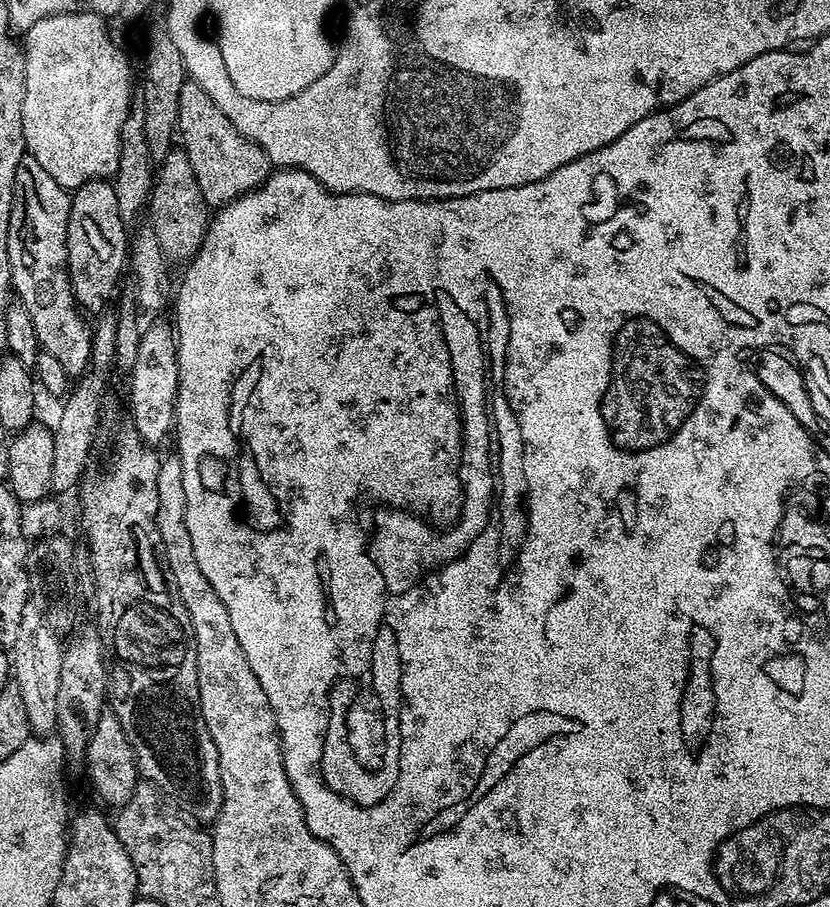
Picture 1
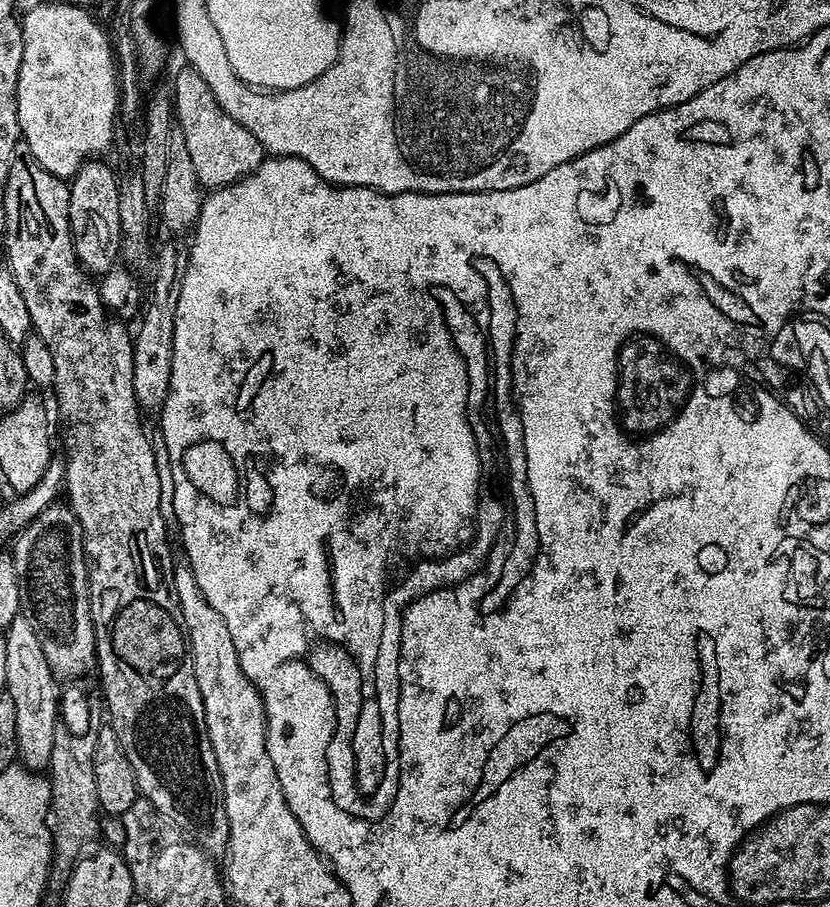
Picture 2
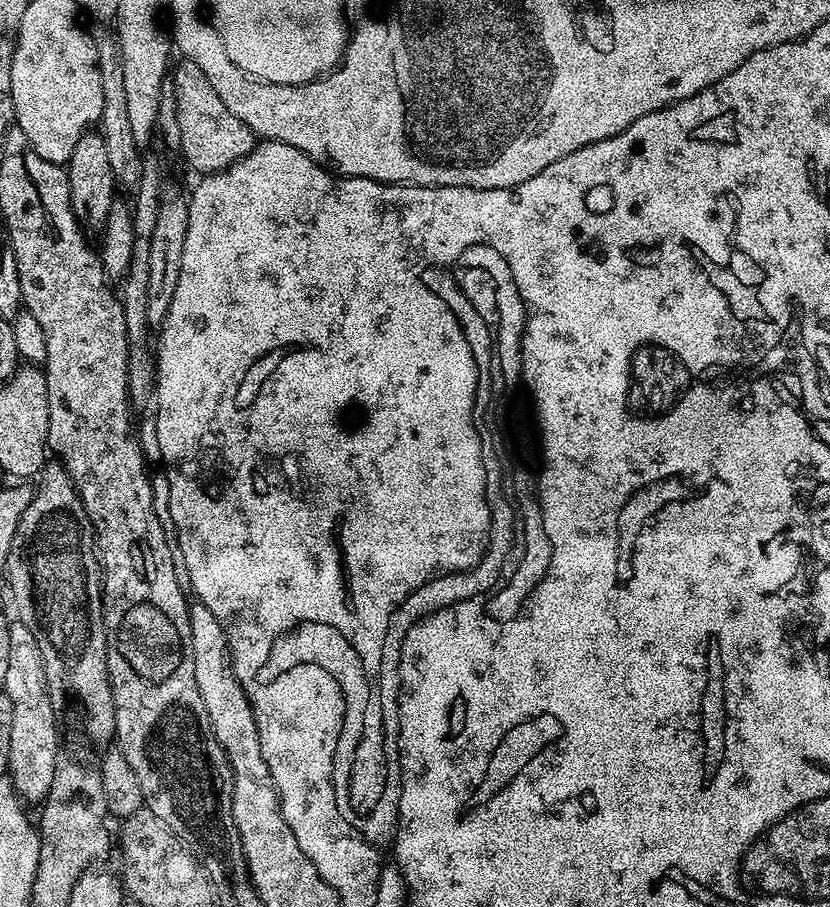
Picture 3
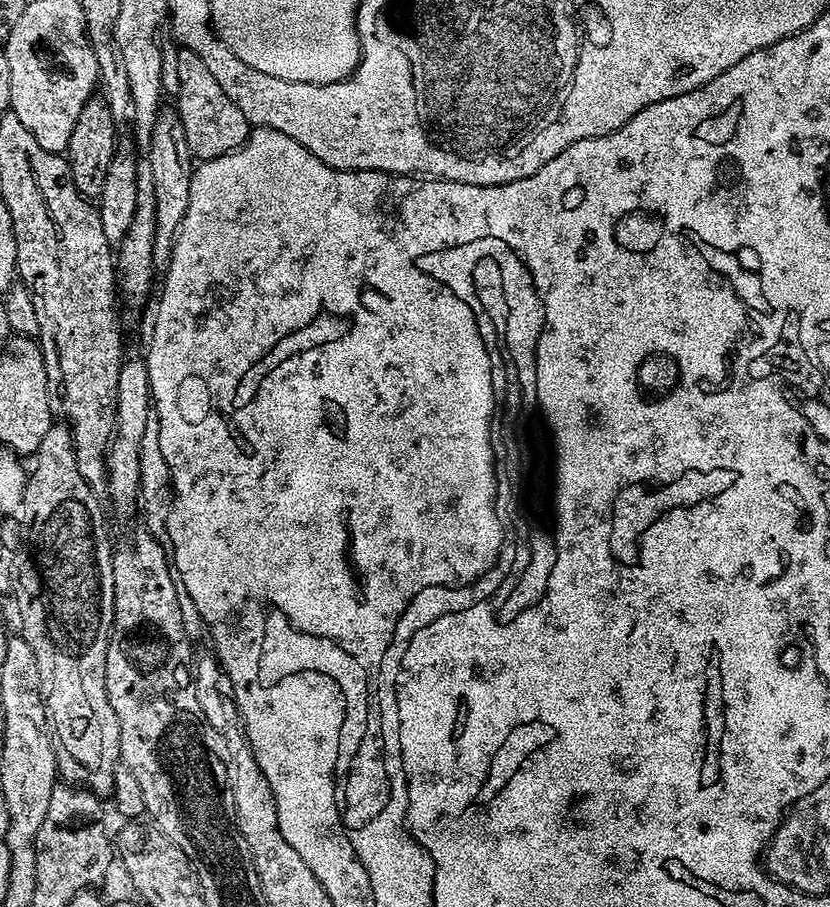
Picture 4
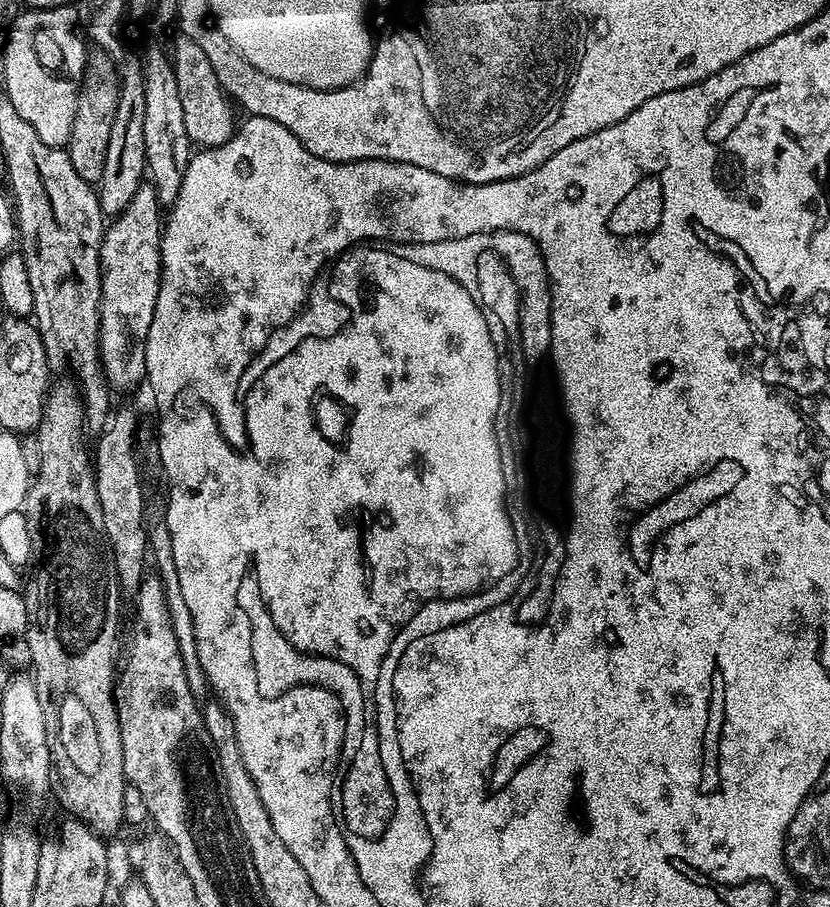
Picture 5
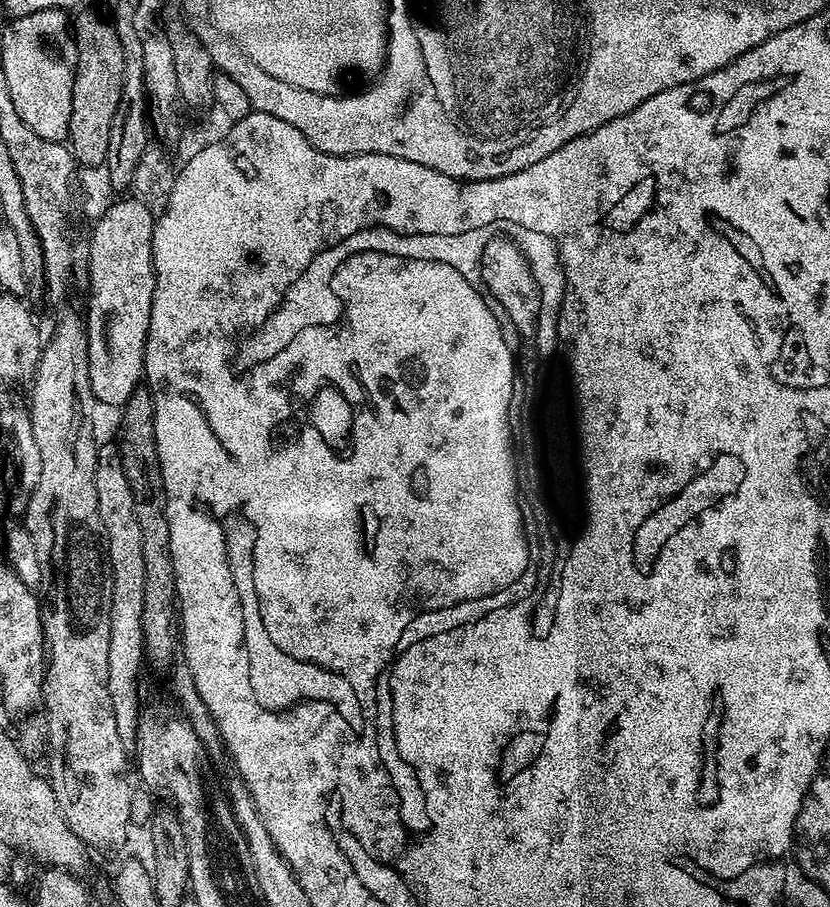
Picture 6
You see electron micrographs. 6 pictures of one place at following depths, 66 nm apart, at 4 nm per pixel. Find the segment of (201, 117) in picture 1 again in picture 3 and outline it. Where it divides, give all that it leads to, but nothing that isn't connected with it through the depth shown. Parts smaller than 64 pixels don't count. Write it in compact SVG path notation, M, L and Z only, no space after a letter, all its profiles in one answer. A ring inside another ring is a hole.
M180 58L175 61L170 72L174 82L175 97L178 104L178 125L181 127L181 146L179 155L199 174L221 172L246 154L250 154L258 143L258 137L242 122L226 110L222 98L218 98L214 86L202 74L198 62Z

